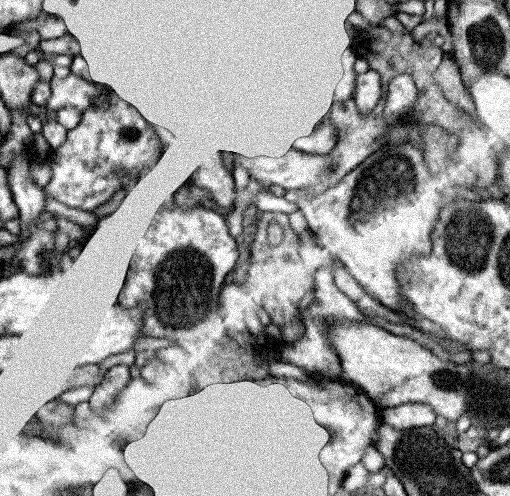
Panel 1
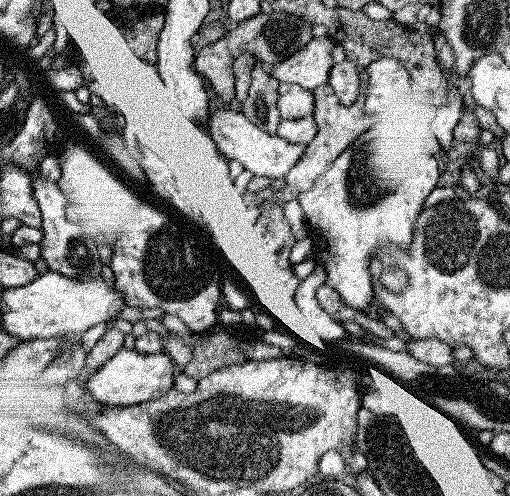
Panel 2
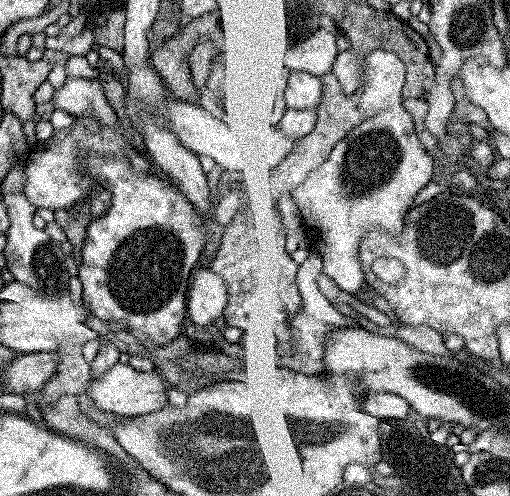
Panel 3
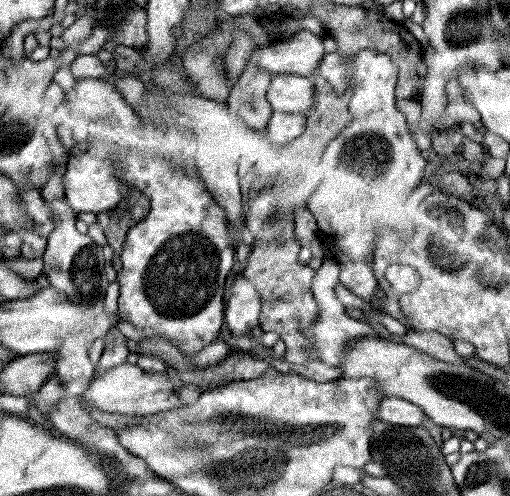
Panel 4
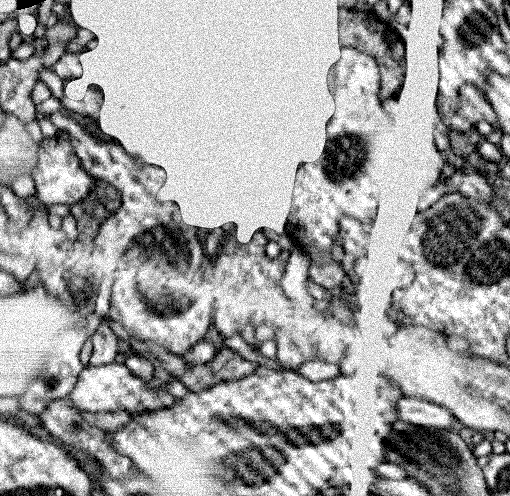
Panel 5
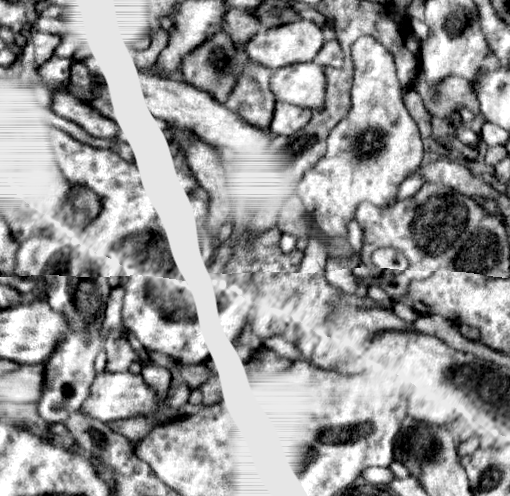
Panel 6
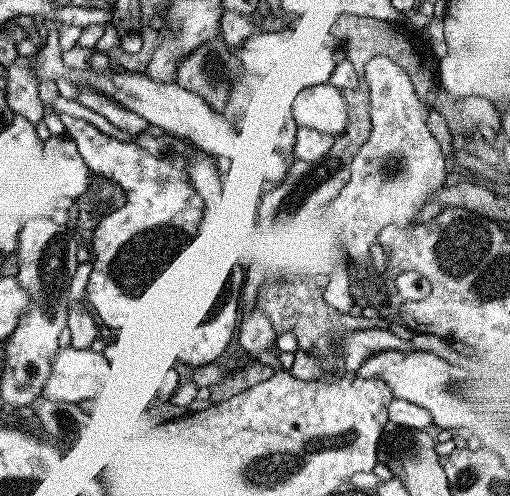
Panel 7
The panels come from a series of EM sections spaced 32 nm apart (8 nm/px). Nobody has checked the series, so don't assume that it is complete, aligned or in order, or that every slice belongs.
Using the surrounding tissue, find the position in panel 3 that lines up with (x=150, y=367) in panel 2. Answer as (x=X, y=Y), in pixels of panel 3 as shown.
(x=145, y=382)

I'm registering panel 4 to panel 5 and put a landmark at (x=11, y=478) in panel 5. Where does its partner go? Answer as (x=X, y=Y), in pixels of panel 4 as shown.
(x=25, y=479)

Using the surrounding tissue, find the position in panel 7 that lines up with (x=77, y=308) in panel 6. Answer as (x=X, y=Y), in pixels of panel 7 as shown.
(x=45, y=282)

